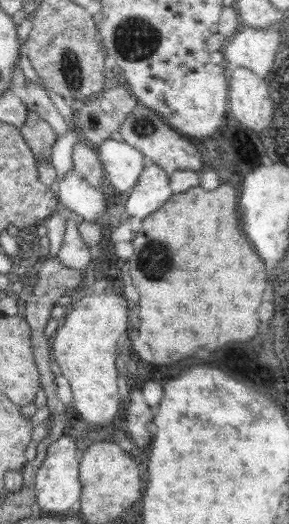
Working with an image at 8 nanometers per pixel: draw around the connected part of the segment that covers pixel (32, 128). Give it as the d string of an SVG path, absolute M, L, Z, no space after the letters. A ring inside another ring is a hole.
M28 110L25 123L20 127L21 137L28 143L38 165L48 161L54 141L58 138L54 129L38 113Z

